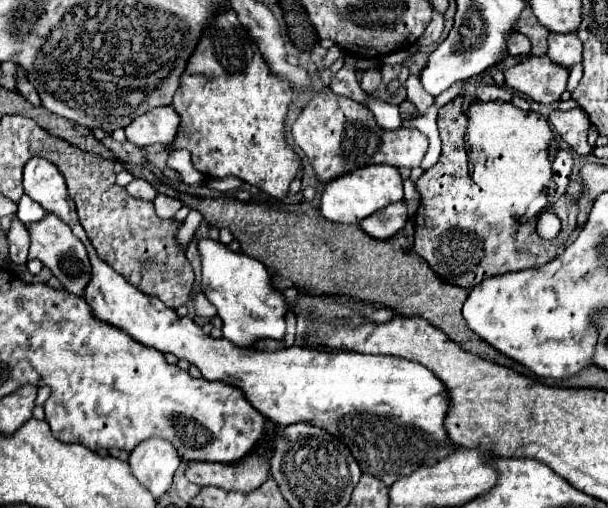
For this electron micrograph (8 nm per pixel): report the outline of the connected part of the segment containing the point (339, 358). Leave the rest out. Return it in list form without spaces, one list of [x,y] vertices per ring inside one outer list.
[[[41,157],[29,159],[23,169],[23,187],[33,201],[63,219],[87,247],[91,281],[85,289],[85,301],[89,301],[97,319],[119,327],[147,347],[187,359],[197,365],[201,375],[209,381],[237,385],[259,413],[279,425],[309,423],[329,431],[349,447],[363,473],[375,475],[387,487],[397,475],[409,475],[409,471],[415,471],[421,463],[435,463],[457,449],[443,429],[443,417],[449,403],[447,391],[421,363],[399,357],[353,351],[329,353],[305,347],[259,353],[233,345],[223,337],[213,339],[195,321],[179,317],[161,303],[161,299],[145,295],[97,257],[87,233],[79,225],[65,179],[53,163]]]

